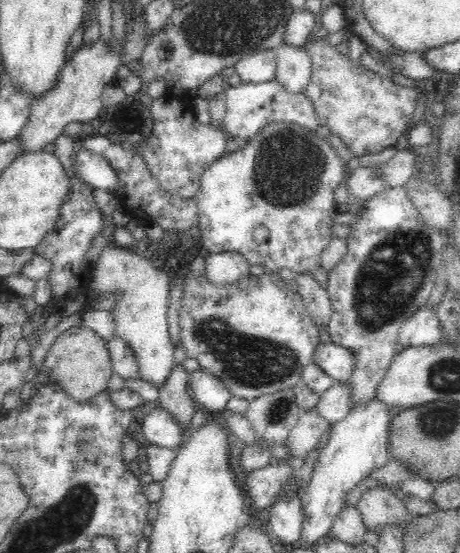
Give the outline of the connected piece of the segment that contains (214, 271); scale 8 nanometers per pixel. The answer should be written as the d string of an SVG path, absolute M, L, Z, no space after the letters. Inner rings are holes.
M237 252L209 253L205 257L206 277L216 285L225 285L247 277L250 263Z

